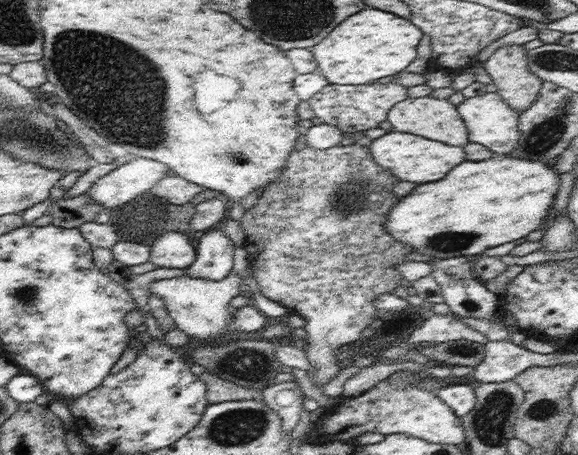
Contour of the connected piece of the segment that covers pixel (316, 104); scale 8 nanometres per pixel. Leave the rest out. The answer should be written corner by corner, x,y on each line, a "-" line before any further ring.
398,82
371,83
364,85
336,85
328,83
320,92
314,94
308,103
313,109
314,116
321,118
325,124
338,126
346,136
352,136
355,132
369,130
378,127
381,122
387,120
388,112
402,100
407,98
407,86
401,86

